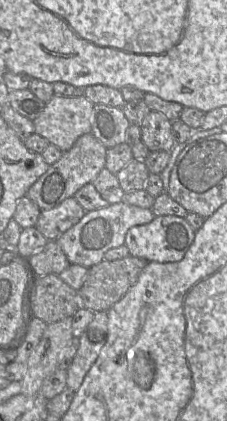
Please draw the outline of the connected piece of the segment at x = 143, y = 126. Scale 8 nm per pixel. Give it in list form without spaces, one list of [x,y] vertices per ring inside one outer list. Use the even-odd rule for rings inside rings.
[[[148,110],[139,125],[140,139],[150,151],[169,152],[176,144],[171,132],[171,122],[162,113]]]

